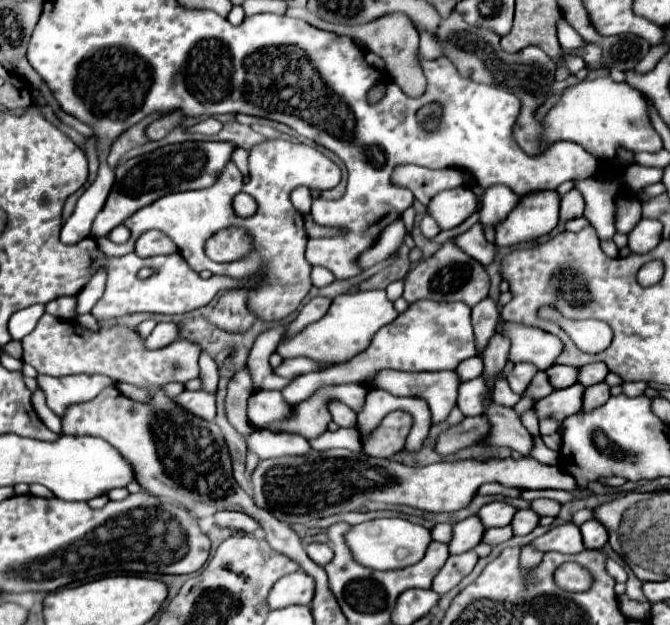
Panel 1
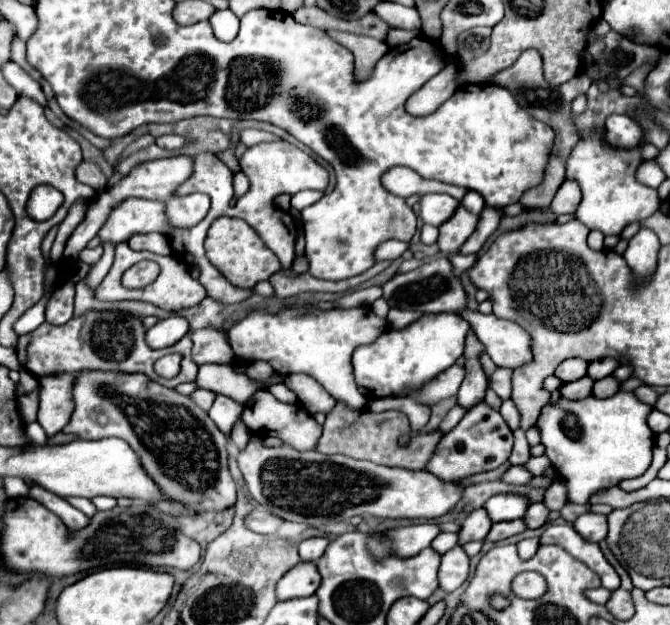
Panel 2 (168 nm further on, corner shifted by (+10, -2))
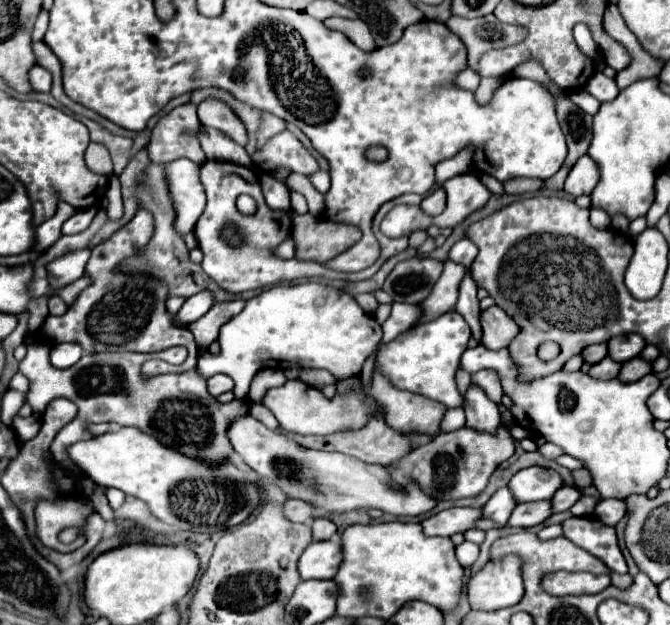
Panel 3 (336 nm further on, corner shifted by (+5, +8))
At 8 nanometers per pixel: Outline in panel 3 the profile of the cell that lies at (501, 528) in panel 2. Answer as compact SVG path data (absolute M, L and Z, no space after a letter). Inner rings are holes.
M543 500L543 502L527 502L527 504L517 504L515 510L509 516L509 526L521 526L521 528L529 528L535 524L545 522L551 516L551 502Z

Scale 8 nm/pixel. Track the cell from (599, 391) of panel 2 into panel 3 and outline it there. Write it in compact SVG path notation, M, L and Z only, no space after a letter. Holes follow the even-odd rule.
M631 358L621 364L621 372L617 374L617 378L621 382L635 382L647 376L649 372L651 372L651 362L645 362L643 358Z

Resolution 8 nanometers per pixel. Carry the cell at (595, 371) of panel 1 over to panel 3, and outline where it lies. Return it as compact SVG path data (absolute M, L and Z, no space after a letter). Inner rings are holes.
M639 334L629 336L617 336L607 342L607 356L617 362L625 362L629 358L635 358L645 346L645 340Z

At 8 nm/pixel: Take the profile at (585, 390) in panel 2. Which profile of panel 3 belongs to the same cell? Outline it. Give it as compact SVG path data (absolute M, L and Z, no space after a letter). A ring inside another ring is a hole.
M605 358L605 360L597 362L597 364L593 364L587 374L593 376L593 378L597 378L597 380L611 380L611 378L617 376L619 368L621 368L619 362L613 362L611 358Z

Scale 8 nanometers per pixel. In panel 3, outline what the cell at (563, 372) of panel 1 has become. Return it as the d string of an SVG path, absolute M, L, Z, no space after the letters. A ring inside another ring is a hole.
M591 344L589 348L585 348L585 352L581 352L581 356L583 356L583 360L587 362L587 364L597 364L599 360L603 360L605 356L607 356L607 350L605 350L605 344Z

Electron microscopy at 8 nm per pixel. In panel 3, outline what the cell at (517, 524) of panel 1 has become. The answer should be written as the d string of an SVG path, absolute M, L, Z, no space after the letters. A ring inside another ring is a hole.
M563 486L559 488L553 498L551 498L551 508L553 512L565 512L569 510L577 500L581 498L581 492L575 486Z

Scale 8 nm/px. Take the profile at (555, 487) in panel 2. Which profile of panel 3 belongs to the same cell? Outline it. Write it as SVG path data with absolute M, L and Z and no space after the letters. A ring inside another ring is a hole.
M573 470L573 486L575 488L579 488L579 490L583 490L585 486L589 486L591 484L591 476L589 476L589 472L587 470Z

